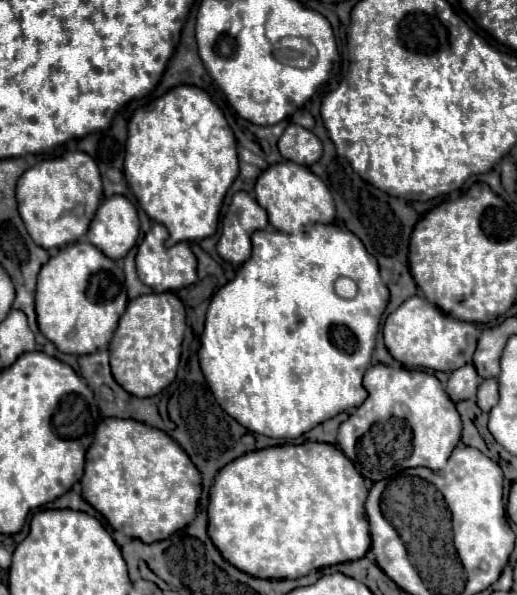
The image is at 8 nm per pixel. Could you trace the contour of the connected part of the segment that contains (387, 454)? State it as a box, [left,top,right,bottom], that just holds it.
[337,364,461,478]

